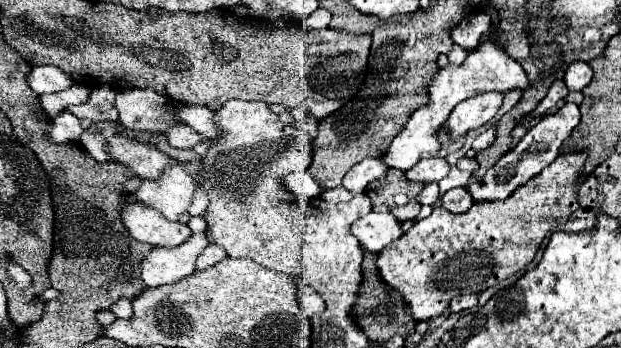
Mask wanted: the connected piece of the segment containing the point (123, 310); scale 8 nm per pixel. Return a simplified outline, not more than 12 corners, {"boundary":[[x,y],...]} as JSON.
{"boundary":[[118,299],[110,307],[116,317],[132,317],[132,301]]}

